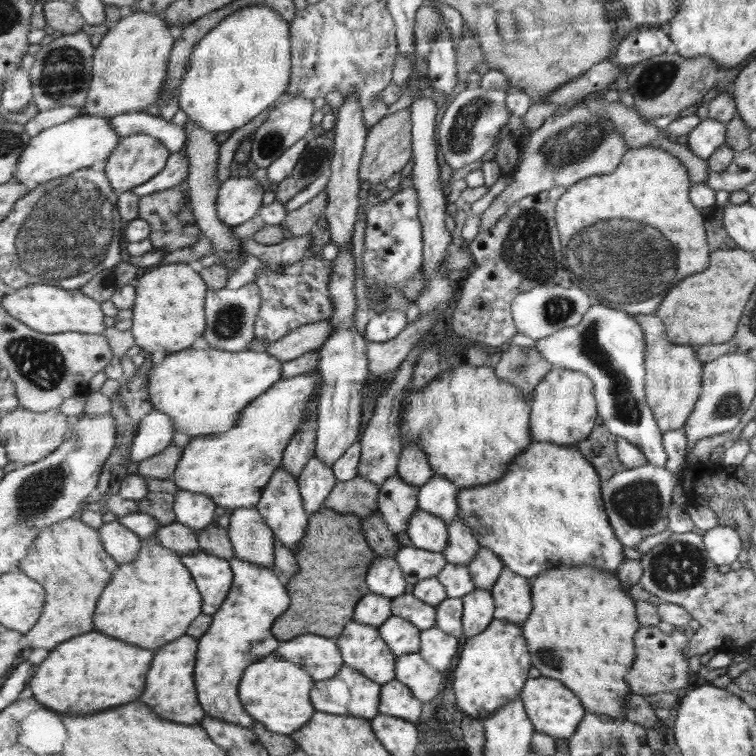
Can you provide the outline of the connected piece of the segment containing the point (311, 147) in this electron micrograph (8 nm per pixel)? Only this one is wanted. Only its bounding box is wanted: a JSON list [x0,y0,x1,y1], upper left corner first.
[276,129,335,203]

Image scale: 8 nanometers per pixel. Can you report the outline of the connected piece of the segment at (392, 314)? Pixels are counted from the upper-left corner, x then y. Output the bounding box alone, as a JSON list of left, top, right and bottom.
[363,308,405,343]

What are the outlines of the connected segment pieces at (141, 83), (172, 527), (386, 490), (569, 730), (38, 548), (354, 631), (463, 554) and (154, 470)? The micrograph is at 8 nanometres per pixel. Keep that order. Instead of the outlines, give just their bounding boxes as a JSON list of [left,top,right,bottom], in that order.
[[83,11,174,117],[154,522,200,556],[378,473,420,546],[521,676,585,739],[21,517,118,651],[336,623,397,684],[445,518,481,563],[135,444,183,478]]

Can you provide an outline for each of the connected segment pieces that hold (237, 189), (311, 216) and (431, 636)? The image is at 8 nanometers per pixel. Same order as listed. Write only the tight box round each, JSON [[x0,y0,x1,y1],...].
[[215,176,264,227],[282,191,327,237],[419,627,458,672]]

